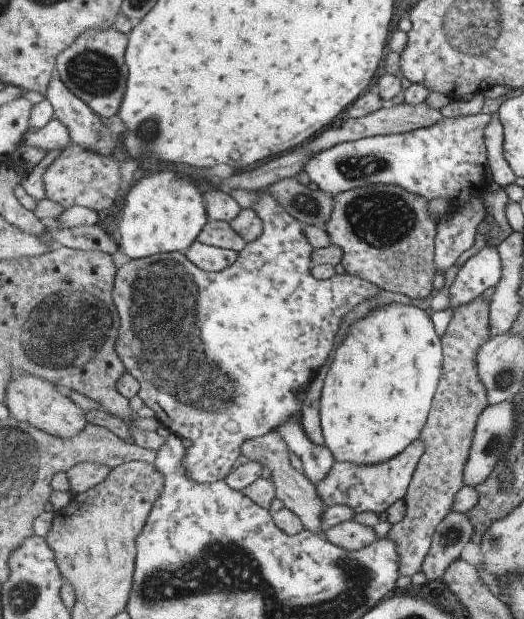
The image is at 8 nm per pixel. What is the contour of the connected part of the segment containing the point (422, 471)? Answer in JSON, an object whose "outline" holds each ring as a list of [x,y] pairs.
{"outline":[[[478,297],[473,303],[459,307],[453,322],[442,336],[445,368],[432,411],[420,435],[425,442],[425,451],[404,498],[405,517],[393,524],[384,537],[397,544],[402,576],[414,576],[421,571],[424,559],[433,547],[434,531],[452,512],[457,494],[466,485],[465,464],[469,459],[478,419],[489,406],[486,387],[478,372],[477,352],[490,339],[490,305],[490,299],[486,301]]]}

